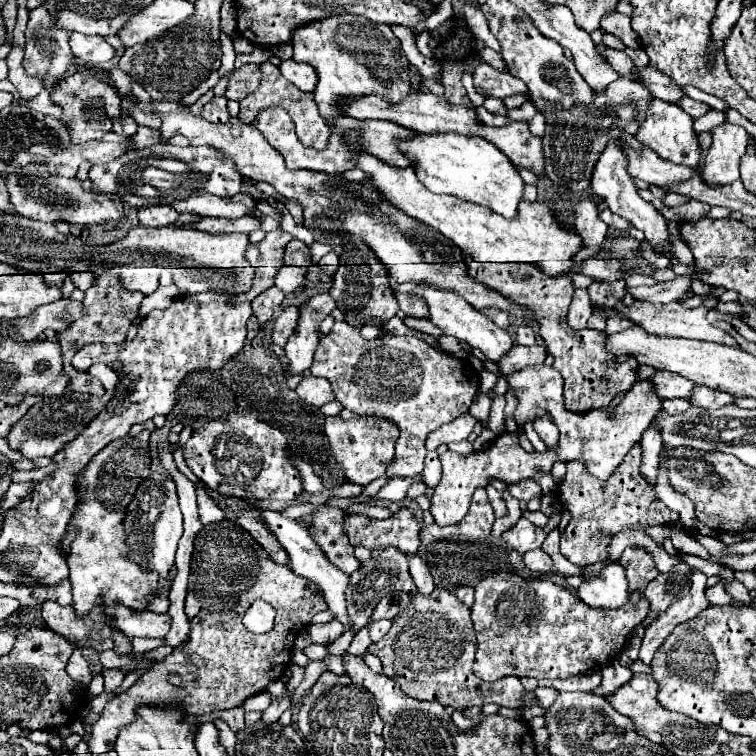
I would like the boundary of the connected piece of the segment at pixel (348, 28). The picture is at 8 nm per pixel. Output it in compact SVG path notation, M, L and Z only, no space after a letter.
M335 16L327 20L319 20L319 24L307 24L307 28L299 28L293 40L293 60L311 64L317 72L317 88L313 92L315 102L319 104L319 112L325 122L335 128L339 118L345 118L345 100L361 98L361 96L383 96L391 104L399 104L411 92L411 64L401 48L399 38L391 32L387 24L371 24L371 20L363 20L363 16Z

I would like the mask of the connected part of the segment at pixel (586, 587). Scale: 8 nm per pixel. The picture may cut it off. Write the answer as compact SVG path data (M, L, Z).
M617 562L607 564L595 580L583 582L577 588L577 596L595 608L621 608L629 602L629 582L625 568Z

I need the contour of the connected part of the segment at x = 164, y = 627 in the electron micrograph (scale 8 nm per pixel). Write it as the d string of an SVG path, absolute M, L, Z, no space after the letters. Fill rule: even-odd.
M115 604L115 622L117 628L129 638L165 638L165 634L169 632L171 618L167 614L155 614L151 610L133 610Z

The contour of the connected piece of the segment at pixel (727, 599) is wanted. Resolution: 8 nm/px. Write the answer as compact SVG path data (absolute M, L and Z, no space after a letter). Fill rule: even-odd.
M719 582L705 590L705 598L712 605L731 605L733 598L729 595L722 582Z

